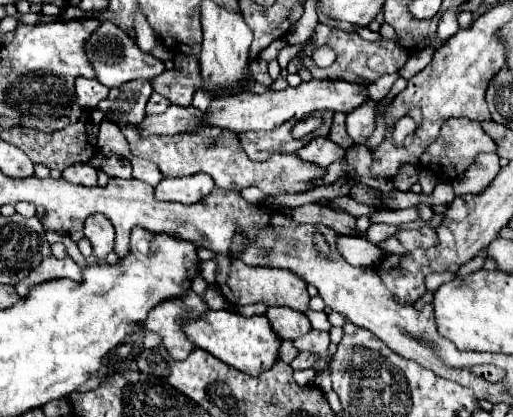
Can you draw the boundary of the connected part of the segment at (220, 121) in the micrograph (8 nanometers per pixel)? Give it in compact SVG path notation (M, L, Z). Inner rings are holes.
M310 80L310 82L302 82L296 88L288 86L282 92L274 92L274 90L264 92L264 94L242 92L236 96L218 98L204 112L202 126L210 126L210 128L216 126L216 128L232 130L236 134L246 132L246 130L256 130L256 132L274 130L276 126L280 126L288 120L298 122L316 110L334 110L334 112L348 114L350 110L358 108L366 100L368 100L368 92L366 92L366 86L362 86L362 84L352 84L352 82L344 82L344 80Z

